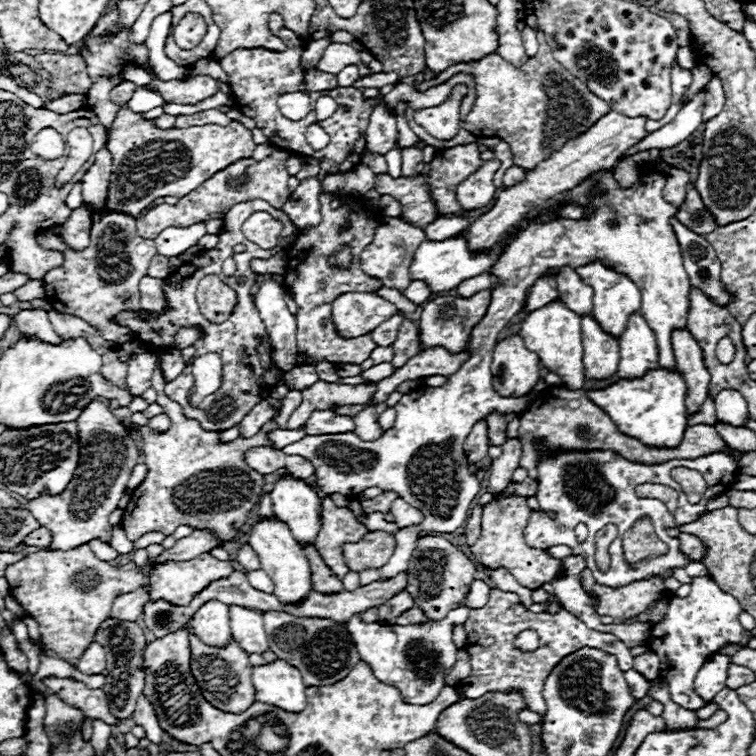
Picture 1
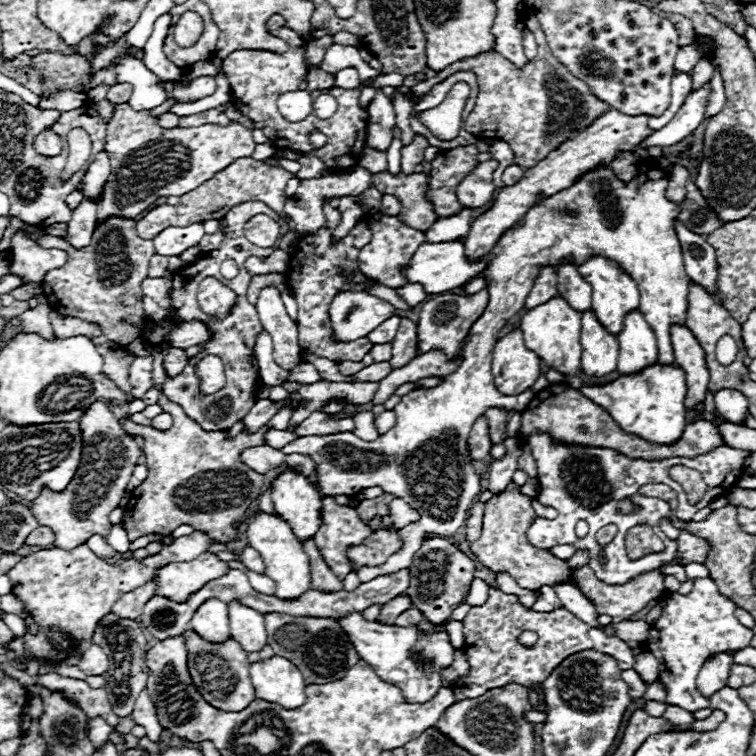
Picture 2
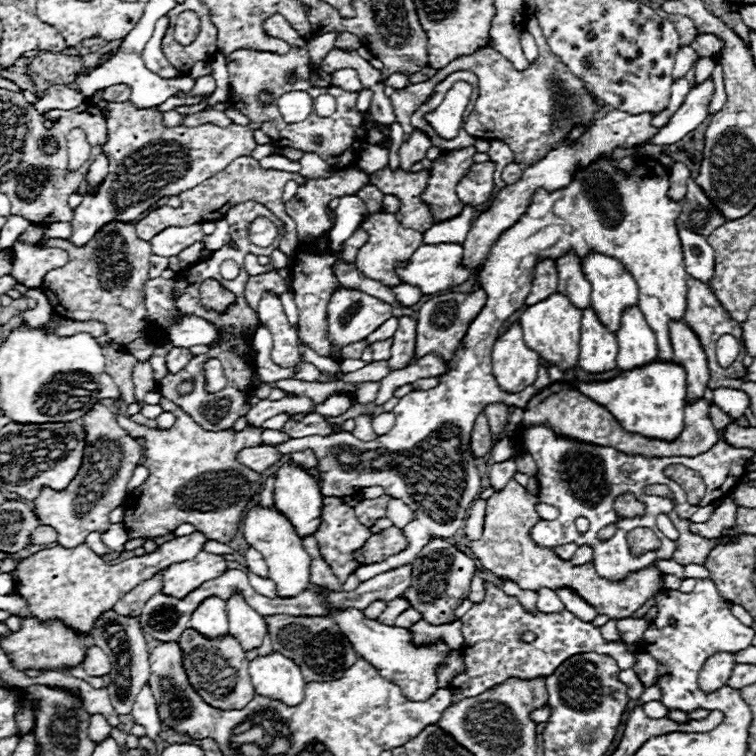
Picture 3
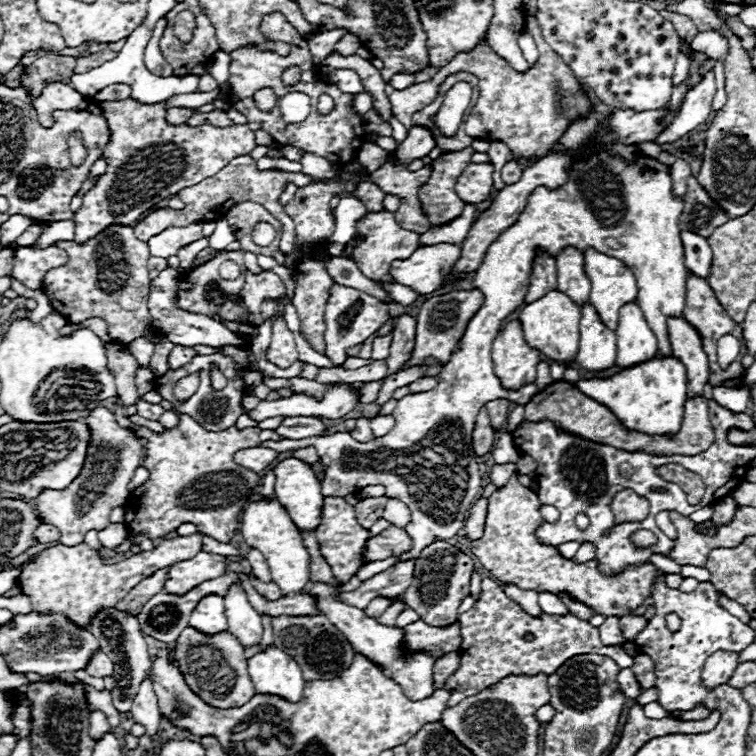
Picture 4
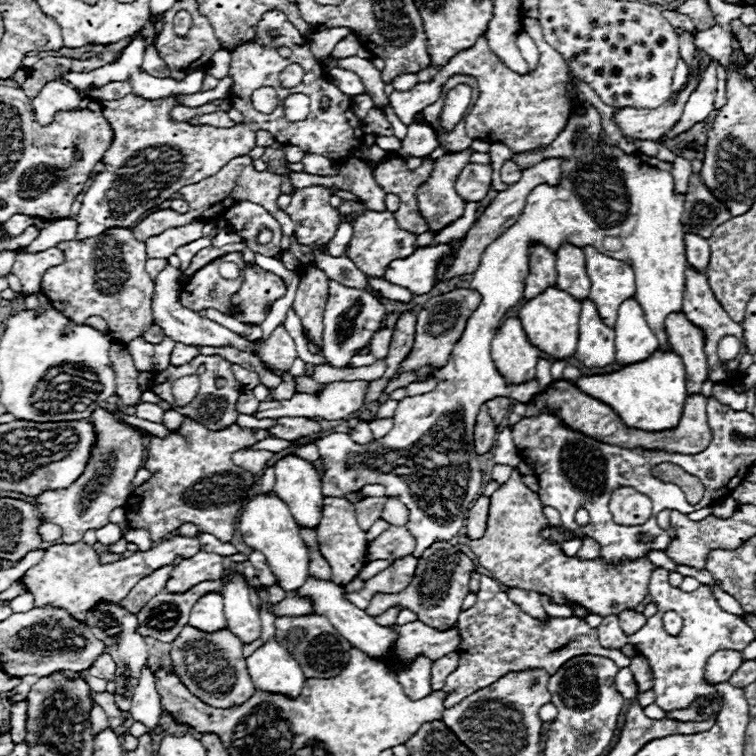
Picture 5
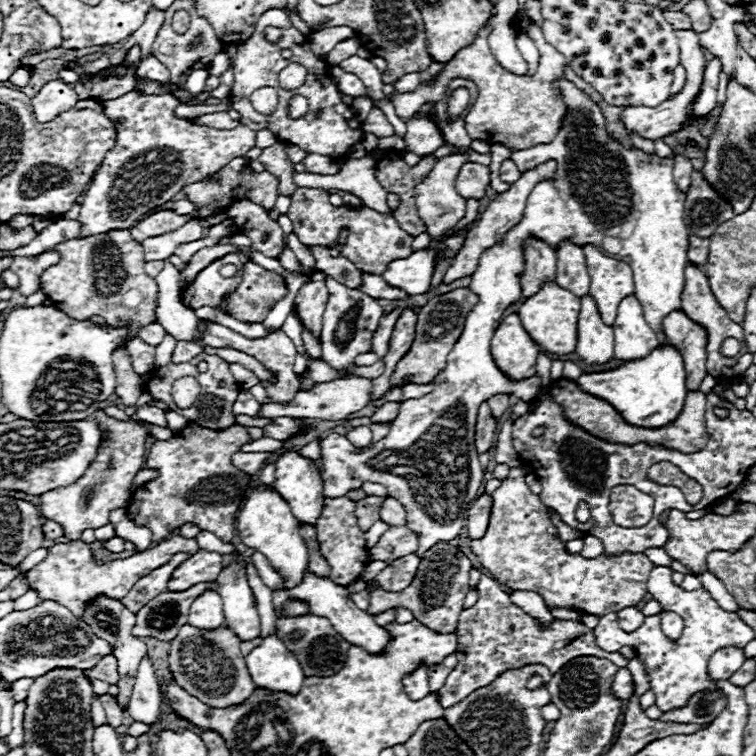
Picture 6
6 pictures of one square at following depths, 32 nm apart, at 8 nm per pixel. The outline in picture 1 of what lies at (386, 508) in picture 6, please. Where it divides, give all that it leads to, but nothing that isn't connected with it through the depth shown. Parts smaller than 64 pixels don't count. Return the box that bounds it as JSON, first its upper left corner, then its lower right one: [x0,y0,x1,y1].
[392,498,422,528]

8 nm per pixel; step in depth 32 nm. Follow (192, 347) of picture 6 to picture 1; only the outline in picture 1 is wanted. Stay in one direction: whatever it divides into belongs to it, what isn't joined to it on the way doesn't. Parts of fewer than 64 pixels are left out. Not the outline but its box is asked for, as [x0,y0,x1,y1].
[160,348,184,382]

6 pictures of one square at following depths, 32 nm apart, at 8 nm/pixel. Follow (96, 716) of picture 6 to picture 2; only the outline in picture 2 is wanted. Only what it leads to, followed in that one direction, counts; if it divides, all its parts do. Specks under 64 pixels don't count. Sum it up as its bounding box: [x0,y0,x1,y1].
[90,718,112,748]

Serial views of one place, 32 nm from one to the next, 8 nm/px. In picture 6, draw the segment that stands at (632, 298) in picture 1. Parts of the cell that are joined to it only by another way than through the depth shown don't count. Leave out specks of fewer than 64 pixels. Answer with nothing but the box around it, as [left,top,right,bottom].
[584,246,634,326]

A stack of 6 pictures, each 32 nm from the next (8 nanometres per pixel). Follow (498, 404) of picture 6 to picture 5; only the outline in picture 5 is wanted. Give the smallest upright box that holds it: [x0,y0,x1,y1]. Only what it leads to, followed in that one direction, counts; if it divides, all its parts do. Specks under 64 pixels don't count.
[486,398,510,426]

